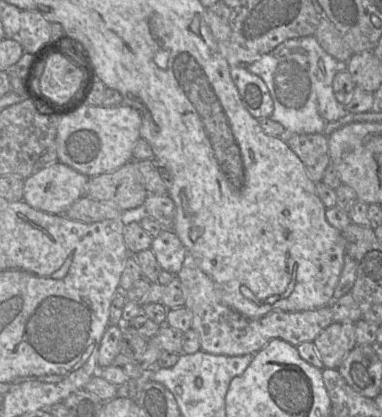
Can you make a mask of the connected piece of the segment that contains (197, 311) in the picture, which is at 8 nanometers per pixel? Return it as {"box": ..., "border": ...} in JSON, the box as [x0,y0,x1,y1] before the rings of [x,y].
{"box":[177,254,333,356],"border":[[[187,254],[177,275],[183,286],[185,307],[192,312],[191,328],[200,336],[201,350],[227,356],[257,353],[272,339],[282,339],[293,346],[314,339],[333,322],[330,305],[315,310],[285,312],[270,311],[261,317],[248,317],[224,304],[218,296],[212,279]]]}

